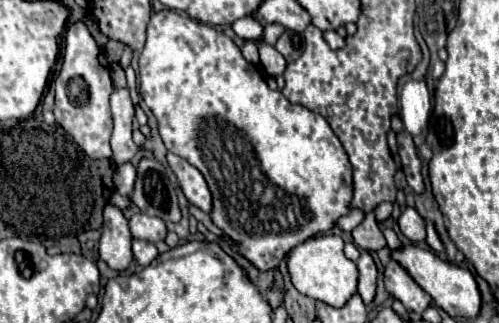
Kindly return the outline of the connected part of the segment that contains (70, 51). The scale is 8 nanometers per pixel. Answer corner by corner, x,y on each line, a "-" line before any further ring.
78,21
72,23
66,31
64,39
64,61
62,71
54,79
56,87
56,105
54,117
64,127
66,133
84,149
84,153
92,159
112,159
110,149
110,133
112,133
112,115
108,99
114,93
114,85
110,79
110,65
104,51
96,45
88,27

